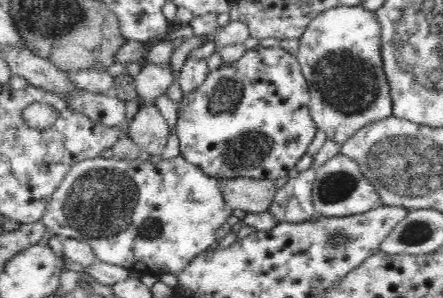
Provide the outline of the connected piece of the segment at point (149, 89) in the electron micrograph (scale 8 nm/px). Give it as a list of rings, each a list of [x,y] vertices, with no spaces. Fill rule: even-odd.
[[[144,63],[141,72],[134,77],[134,86],[144,104],[152,103],[168,91],[174,83],[174,70],[168,64]]]

